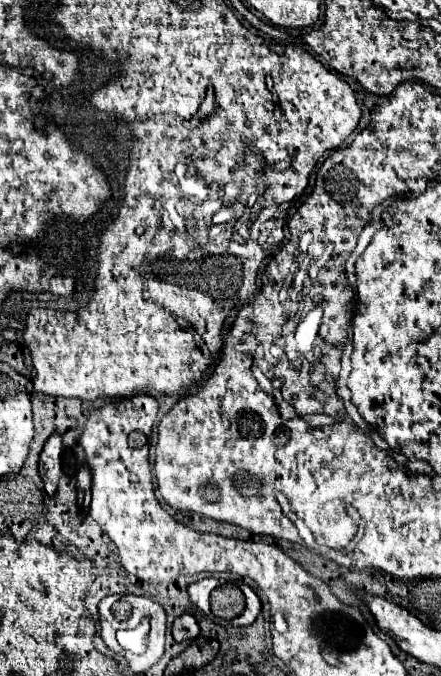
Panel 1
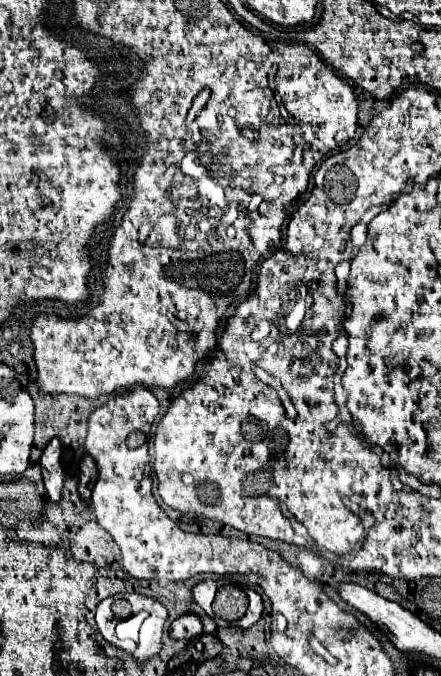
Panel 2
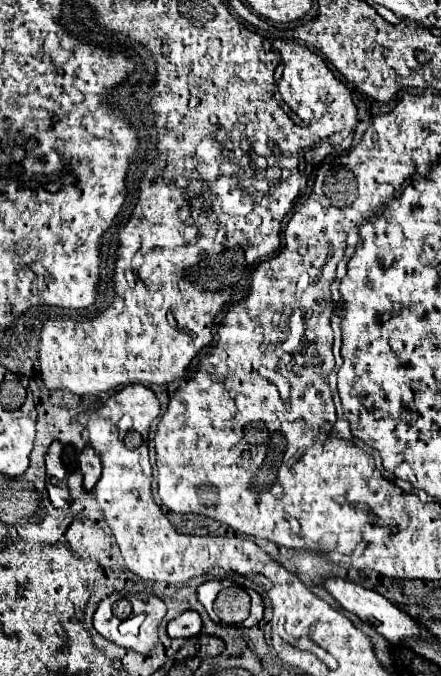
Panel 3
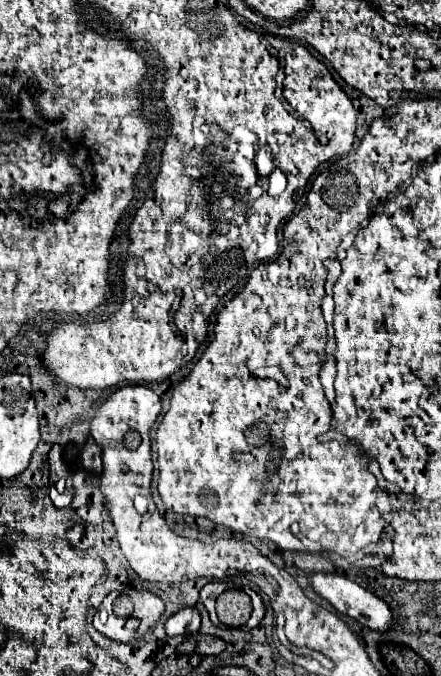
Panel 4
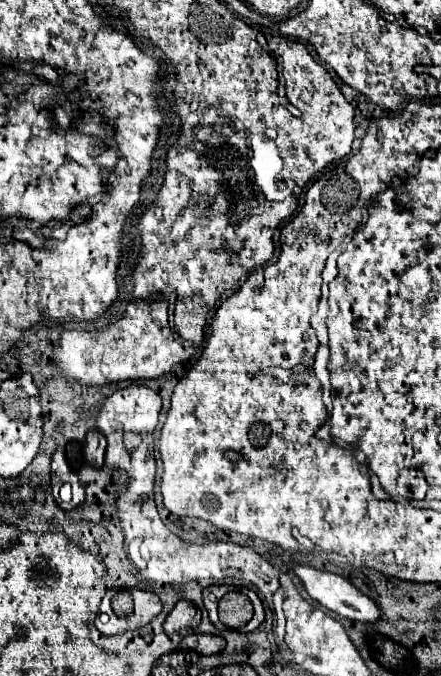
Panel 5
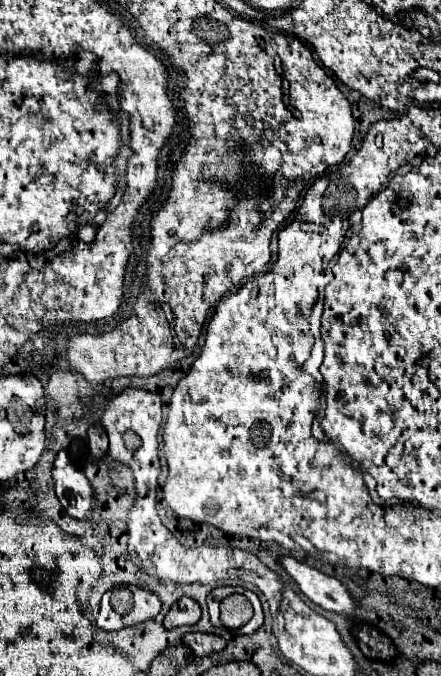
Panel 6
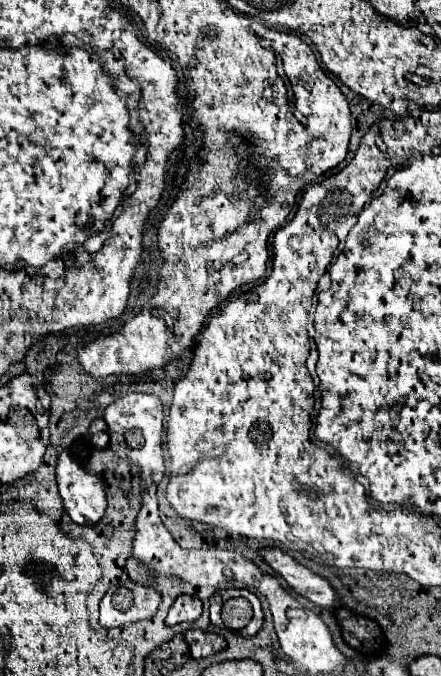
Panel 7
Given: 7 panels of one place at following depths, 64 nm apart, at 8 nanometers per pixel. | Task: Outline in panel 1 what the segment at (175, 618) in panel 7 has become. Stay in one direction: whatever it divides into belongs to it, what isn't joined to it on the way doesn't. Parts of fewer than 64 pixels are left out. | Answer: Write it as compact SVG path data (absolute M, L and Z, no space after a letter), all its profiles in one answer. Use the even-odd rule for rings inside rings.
M182 614L172 622L172 636L176 642L182 640L194 640L200 634L200 626L192 614Z

